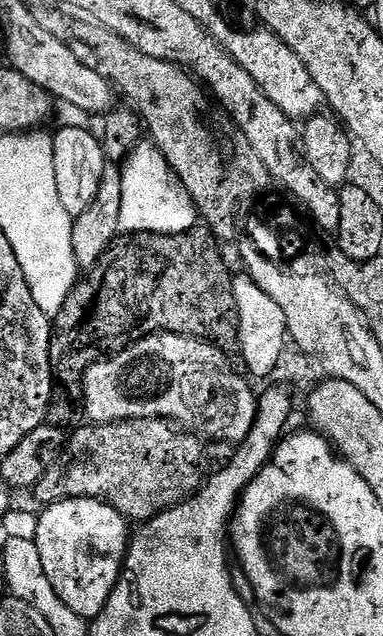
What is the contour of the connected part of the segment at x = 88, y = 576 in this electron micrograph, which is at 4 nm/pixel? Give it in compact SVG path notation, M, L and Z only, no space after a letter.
M88 497L55 501L42 512L38 514L34 539L37 551L41 551L41 567L45 567L53 591L61 595L65 607L77 611L77 615L94 619L119 584L129 544L129 522L112 505Z

